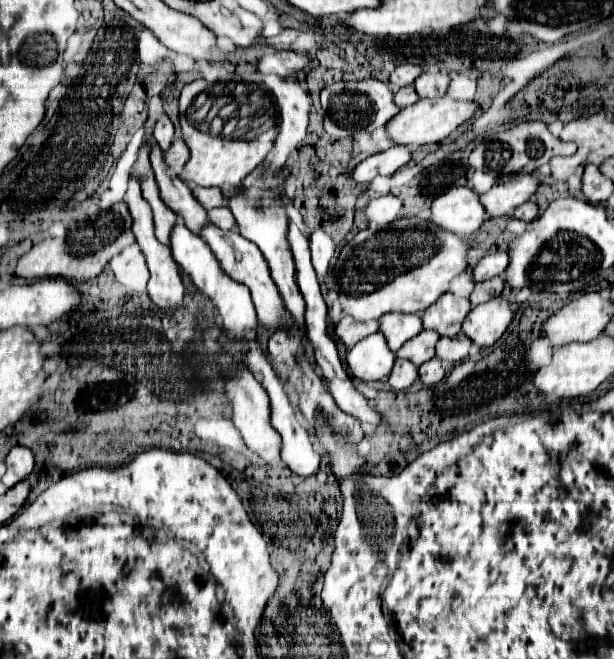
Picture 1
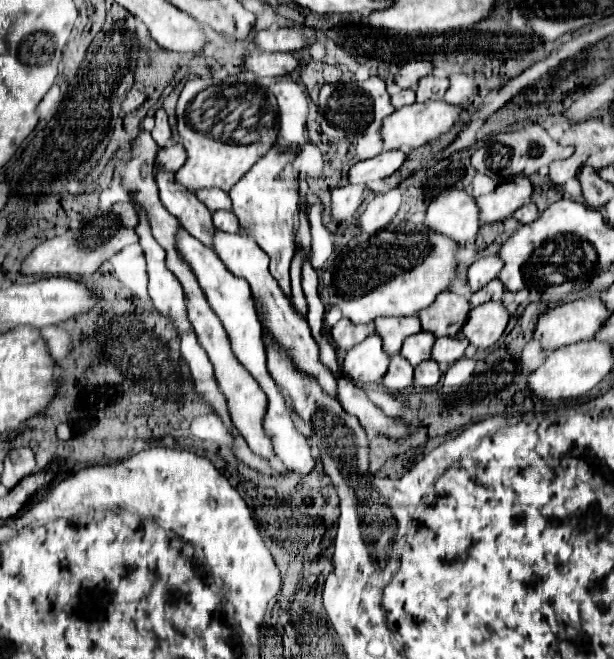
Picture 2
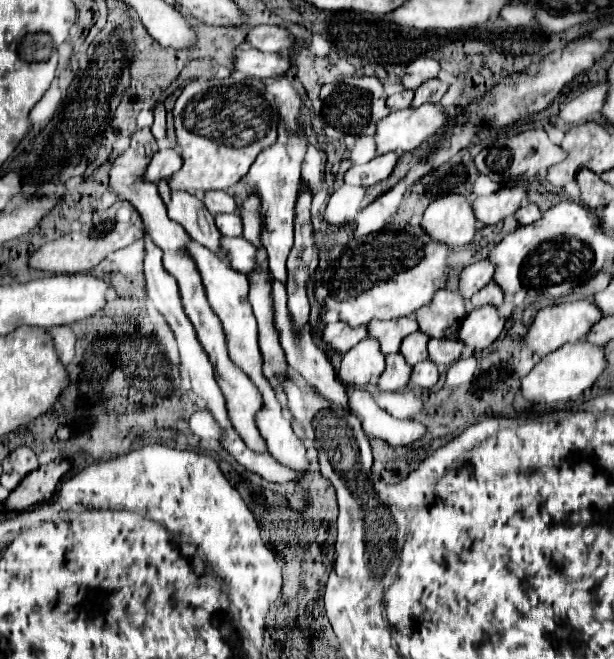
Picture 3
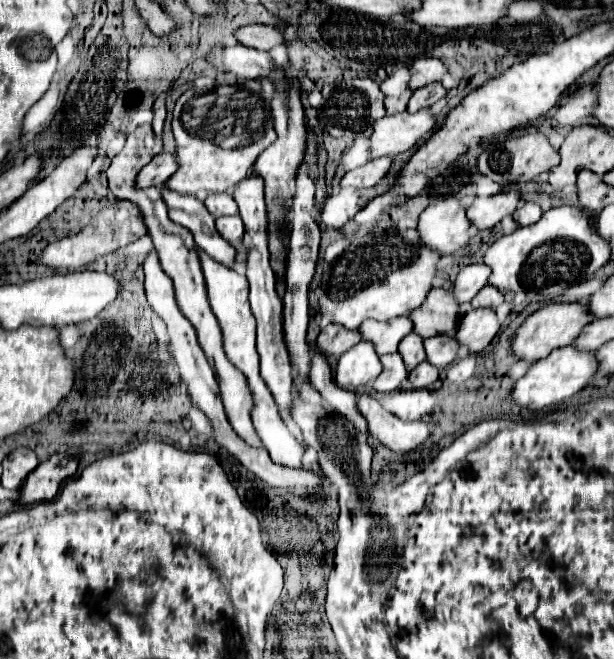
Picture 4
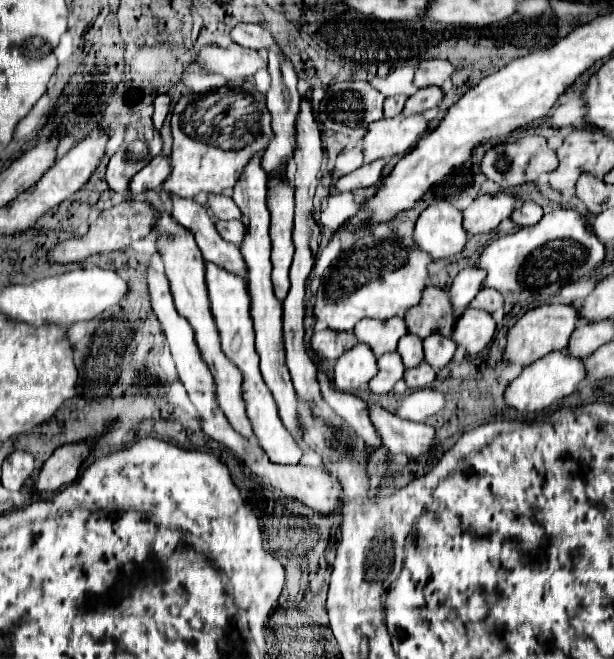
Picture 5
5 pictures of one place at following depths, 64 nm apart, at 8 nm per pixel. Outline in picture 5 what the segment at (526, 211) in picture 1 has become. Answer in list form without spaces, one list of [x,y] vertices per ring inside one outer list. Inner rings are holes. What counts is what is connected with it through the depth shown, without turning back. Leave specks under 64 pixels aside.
[[[524,202],[520,208],[516,208],[510,216],[510,220],[516,226],[532,226],[542,218],[542,208],[536,202]]]

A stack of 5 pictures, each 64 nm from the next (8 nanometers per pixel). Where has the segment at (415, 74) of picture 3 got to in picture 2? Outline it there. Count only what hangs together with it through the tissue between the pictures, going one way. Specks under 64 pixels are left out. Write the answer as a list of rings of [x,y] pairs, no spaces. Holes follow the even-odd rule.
[[[424,60],[410,62],[400,68],[400,72],[394,76],[394,82],[400,88],[414,88],[414,86],[418,86],[418,80],[424,76],[430,76],[432,70],[434,70],[434,66],[430,62],[424,62]]]

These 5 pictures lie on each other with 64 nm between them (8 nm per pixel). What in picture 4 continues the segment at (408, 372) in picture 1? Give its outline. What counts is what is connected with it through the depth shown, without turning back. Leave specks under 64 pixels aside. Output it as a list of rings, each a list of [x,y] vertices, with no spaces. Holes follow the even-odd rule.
[[[392,354],[392,356],[380,356],[380,362],[384,366],[382,374],[374,380],[374,390],[376,392],[392,392],[400,388],[400,382],[406,380],[408,370],[404,368],[402,356]]]

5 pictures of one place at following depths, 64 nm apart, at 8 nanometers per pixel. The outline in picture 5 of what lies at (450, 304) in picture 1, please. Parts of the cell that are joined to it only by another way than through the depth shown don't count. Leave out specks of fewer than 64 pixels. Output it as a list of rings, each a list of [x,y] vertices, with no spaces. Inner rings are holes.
[[[426,286],[420,298],[420,304],[416,308],[408,308],[404,314],[406,326],[410,334],[416,334],[420,338],[440,334],[450,336],[456,318],[452,316],[450,300],[444,290],[436,286]]]

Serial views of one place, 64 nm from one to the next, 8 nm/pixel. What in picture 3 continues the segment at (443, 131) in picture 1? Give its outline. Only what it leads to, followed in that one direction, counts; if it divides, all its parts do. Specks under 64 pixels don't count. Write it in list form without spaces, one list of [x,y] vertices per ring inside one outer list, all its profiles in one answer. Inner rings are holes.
[[[434,104],[392,112],[376,124],[376,154],[402,154],[414,150],[424,140],[438,134],[446,124],[448,116],[436,110]]]

